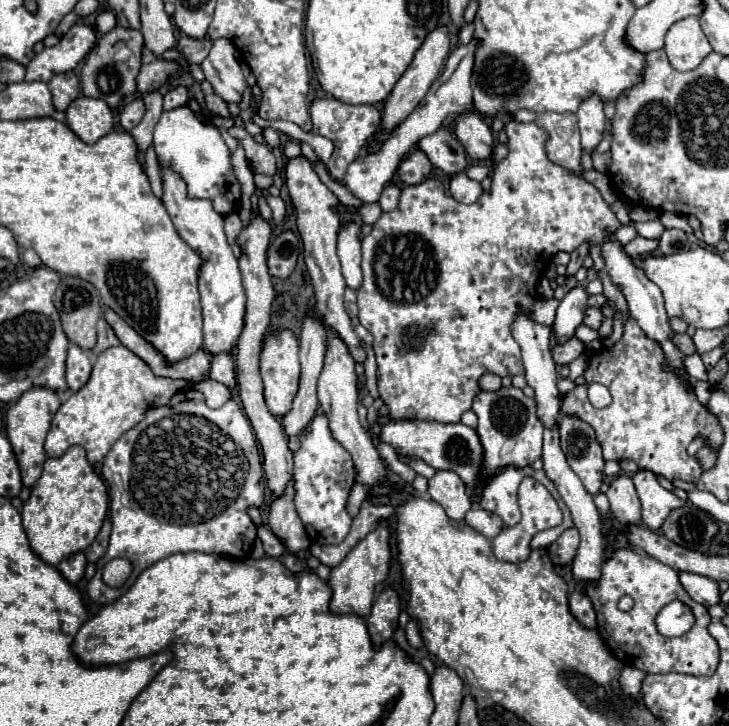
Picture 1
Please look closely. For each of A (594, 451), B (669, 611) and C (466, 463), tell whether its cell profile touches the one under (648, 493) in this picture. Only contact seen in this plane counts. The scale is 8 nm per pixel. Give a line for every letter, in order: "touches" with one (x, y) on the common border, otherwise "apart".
A: apart
B: apart
C: apart

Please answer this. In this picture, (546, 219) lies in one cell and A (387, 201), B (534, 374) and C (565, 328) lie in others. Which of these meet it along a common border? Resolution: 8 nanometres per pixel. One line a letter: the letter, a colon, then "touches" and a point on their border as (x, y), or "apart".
A: touches (396, 203)
B: touches (517, 341)
C: touches (555, 314)

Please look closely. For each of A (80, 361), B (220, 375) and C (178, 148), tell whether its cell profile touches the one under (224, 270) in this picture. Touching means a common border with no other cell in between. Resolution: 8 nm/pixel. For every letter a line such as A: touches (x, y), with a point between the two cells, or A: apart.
A: apart
B: touches (220, 353)
C: touches (187, 194)

